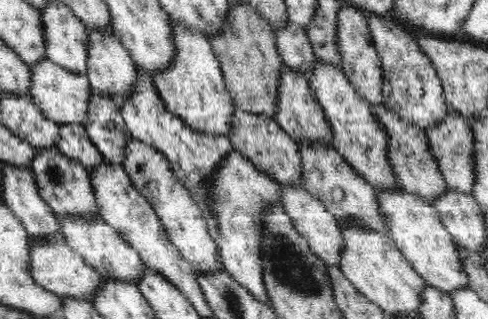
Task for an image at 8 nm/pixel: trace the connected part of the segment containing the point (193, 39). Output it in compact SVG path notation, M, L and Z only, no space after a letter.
M173 22L172 29L174 29L174 60L170 62L170 66L166 66L166 70L153 75L153 83L160 98L170 112L178 115L192 129L218 137L228 136L229 132L233 130L230 118L234 116L236 108L228 89L226 89L222 67L212 50L210 41L201 32L196 32L190 26L182 26Z

